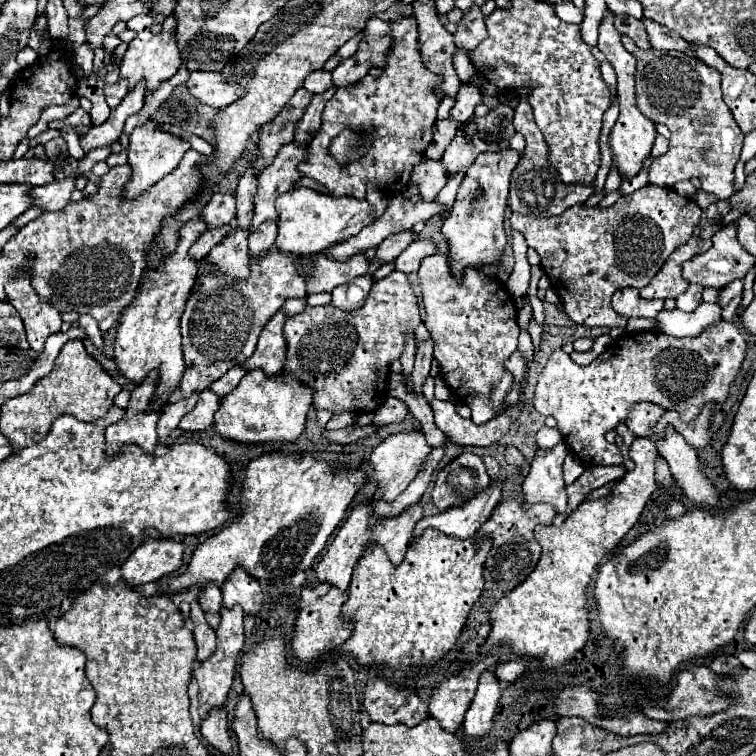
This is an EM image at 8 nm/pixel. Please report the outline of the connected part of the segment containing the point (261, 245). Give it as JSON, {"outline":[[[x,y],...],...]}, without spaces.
{"outline":[[[264,222],[260,224],[252,234],[250,234],[250,256],[256,258],[256,256],[262,256],[266,252],[270,252],[274,248],[274,240],[276,240],[276,234],[278,234],[278,228],[276,228],[276,222]]]}

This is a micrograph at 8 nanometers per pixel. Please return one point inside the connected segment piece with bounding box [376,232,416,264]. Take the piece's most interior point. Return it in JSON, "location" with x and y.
{"location":[387,251]}

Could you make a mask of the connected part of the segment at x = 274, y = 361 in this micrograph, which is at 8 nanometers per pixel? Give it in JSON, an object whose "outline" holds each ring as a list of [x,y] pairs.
{"outline":[[[276,312],[268,320],[268,324],[264,326],[264,330],[258,338],[258,346],[256,346],[252,358],[248,358],[246,362],[240,364],[244,370],[250,372],[254,368],[260,368],[268,376],[282,370],[284,354],[286,354],[286,342],[284,342],[284,336],[282,336],[284,320],[286,320],[286,316],[282,312]]]}

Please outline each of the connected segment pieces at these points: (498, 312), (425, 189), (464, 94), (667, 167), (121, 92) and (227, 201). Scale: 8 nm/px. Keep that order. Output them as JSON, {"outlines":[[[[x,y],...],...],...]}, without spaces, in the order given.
{"outlines":[[[[440,254],[422,260],[418,282],[426,308],[424,324],[434,340],[434,358],[440,362],[440,376],[450,386],[456,402],[470,406],[472,422],[486,424],[502,410],[514,382],[504,362],[518,346],[516,302],[498,278],[486,276],[482,270],[466,270],[464,278],[456,280],[450,274],[448,258]]],[[[422,158],[412,174],[410,174],[410,182],[418,188],[420,192],[420,198],[432,202],[436,198],[436,194],[444,188],[444,184],[448,182],[448,176],[446,176],[446,168],[442,166],[442,162],[438,160],[430,160],[430,158]]],[[[460,84],[460,90],[456,94],[456,104],[450,110],[450,118],[454,118],[456,122],[466,122],[472,114],[474,108],[482,104],[482,92],[480,86],[474,84]]],[[[622,36],[622,44],[636,56],[636,104],[638,104],[638,110],[646,118],[650,118],[654,124],[664,124],[672,132],[668,152],[652,158],[650,174],[648,174],[650,184],[670,188],[678,180],[700,178],[702,190],[706,194],[714,194],[718,200],[730,198],[734,194],[734,188],[732,188],[734,166],[740,158],[744,134],[736,126],[728,106],[722,100],[720,72],[716,72],[706,62],[700,62],[698,58],[688,58],[688,54],[676,54],[676,50],[672,50],[672,52],[662,52],[662,50],[654,50],[654,48],[642,50],[642,48],[634,46],[634,42],[628,36]]],[[[118,80],[114,86],[104,86],[104,94],[106,94],[108,106],[114,110],[122,102],[122,98],[128,94],[128,82]]],[[[216,192],[202,210],[202,218],[210,230],[226,226],[236,216],[236,198],[232,192]]]]}

